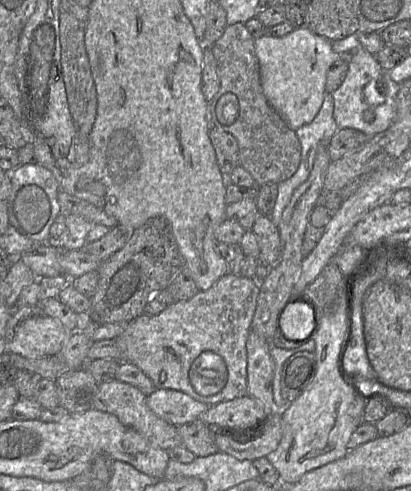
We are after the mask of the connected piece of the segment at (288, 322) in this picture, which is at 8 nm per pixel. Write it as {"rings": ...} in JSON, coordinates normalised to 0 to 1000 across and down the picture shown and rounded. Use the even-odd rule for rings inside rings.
{"rings":[[[715,603],[684,635],[676,666],[703,692],[752,692],[769,672],[759,617],[735,603]]]}

